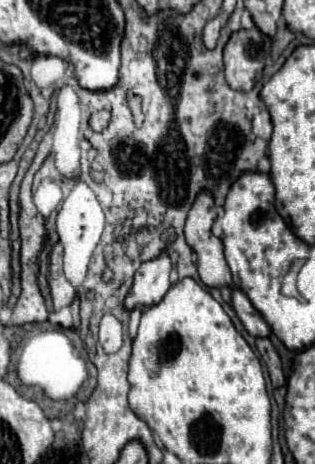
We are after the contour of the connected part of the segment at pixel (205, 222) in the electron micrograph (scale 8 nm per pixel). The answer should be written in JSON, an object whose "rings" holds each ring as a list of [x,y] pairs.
{"rings":[[[201,190],[189,210],[185,224],[187,244],[197,252],[197,266],[203,284],[231,286],[231,272],[223,256],[223,244],[211,234],[213,220],[217,218],[215,198],[209,190]]]}

